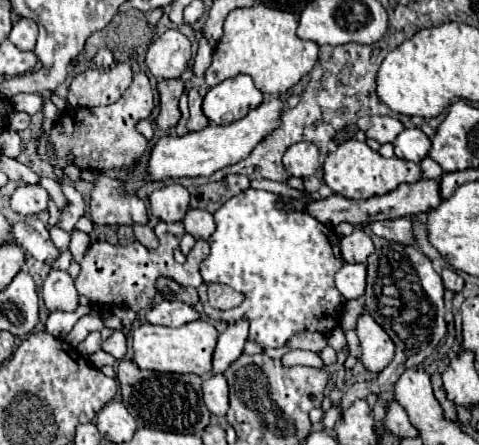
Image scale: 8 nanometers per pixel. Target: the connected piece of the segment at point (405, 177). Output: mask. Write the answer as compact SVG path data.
M346 140L336 148L336 152L326 156L322 164L322 174L324 174L324 182L330 186L334 194L340 194L350 200L366 200L376 194L386 194L398 188L402 182L408 182L408 184L418 182L422 176L422 170L414 162L406 162L396 156L392 158L380 156L366 142Z

